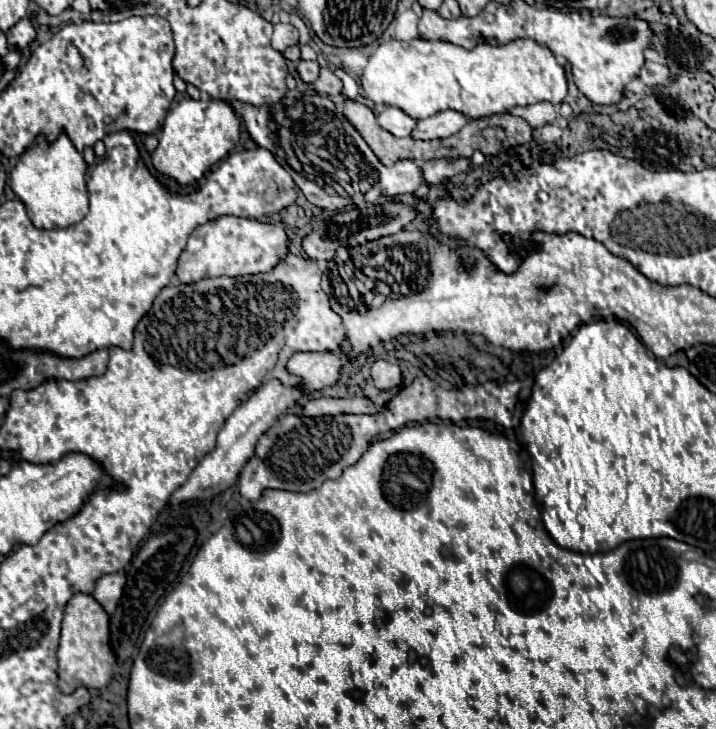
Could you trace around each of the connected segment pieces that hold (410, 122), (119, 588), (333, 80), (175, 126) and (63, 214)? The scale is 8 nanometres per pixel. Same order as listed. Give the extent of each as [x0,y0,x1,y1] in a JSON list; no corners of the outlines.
[[377,107,417,137],[93,573,125,615],[313,67,343,96],[153,99,241,185],[9,133,89,229]]

